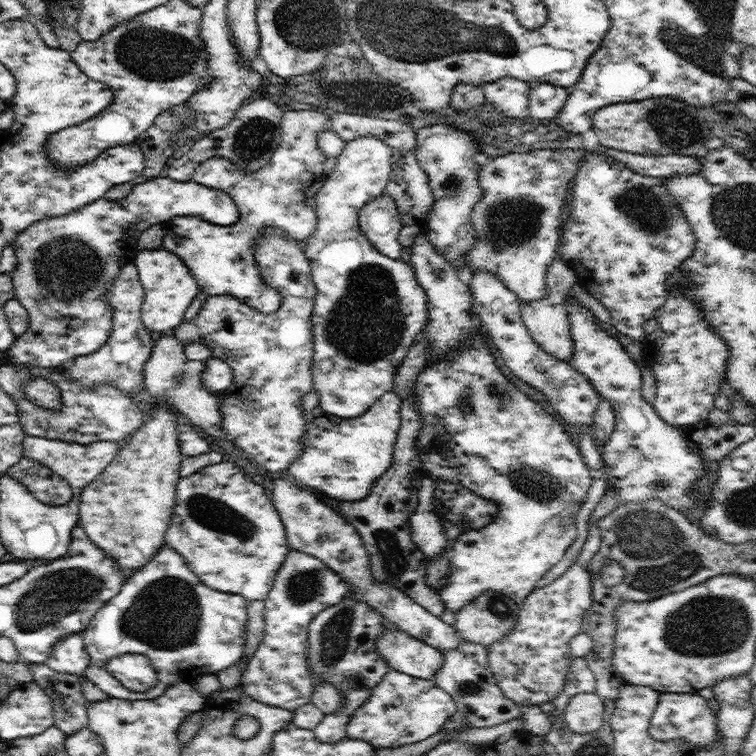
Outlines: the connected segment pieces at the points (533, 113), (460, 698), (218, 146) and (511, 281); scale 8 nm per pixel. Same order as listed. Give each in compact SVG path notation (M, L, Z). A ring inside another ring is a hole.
M539 81L529 86L529 117L548 122L563 112L570 89Z
M463 638L456 649L442 651L442 654L444 663L434 673L432 680L454 699L457 710L467 716L469 727L497 726L522 715L522 708L508 696L504 696L504 692L496 684L489 666L488 649L484 645Z
M265 97L247 102L241 108L238 108L234 118L224 128L218 128L218 130L209 132L206 136L195 139L187 149L177 155L167 165L165 175L172 180L188 182L193 180L194 171L200 164L216 156L234 161L236 165L246 169L248 174L264 168L264 165L270 161L272 153L280 146L281 120L284 111L271 100L266 100Z
M568 148L536 149L524 153L505 152L480 165L480 188L482 195L472 207L472 228L476 230L475 244L466 251L466 264L472 273L494 272L500 276L502 284L516 293L520 301L537 303L546 295L546 275L550 263L556 255L560 225L562 225L562 205L566 197L568 183L573 183L578 167L586 153L592 150L572 150Z

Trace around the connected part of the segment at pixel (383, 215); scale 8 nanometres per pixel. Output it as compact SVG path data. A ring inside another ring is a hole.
M385 191L360 209L359 225L366 239L386 256L400 259L402 246L397 242L401 213L396 200Z

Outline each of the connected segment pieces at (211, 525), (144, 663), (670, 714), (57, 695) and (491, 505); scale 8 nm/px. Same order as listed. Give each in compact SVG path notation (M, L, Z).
M225 461L181 478L176 490L175 512L165 534L165 546L174 548L207 588L238 594L248 601L266 600L290 547L270 493L253 482L239 466Z
M130 653L110 658L106 662L106 669L117 683L136 692L149 690L157 681L151 660L143 654Z
M663 692L660 695L658 706L651 716L650 735L659 741L682 740L692 744L696 753L718 744L720 730L717 713L707 705L707 700L696 693L671 693Z
M28 663L34 682L48 693L53 702L53 726L70 735L88 725L89 702L82 693L85 675L54 671L46 663Z
M448 480L435 482L433 512L458 526L461 532L480 530L492 524L499 514L497 502L484 498Z

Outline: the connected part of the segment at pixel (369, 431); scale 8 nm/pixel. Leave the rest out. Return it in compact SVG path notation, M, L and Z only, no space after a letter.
M388 392L360 416L342 419L324 413L314 417L306 425L304 441L301 442L303 450L289 465L289 474L339 502L366 498L373 484L392 465L394 444L401 425L400 404L401 398L394 392Z

